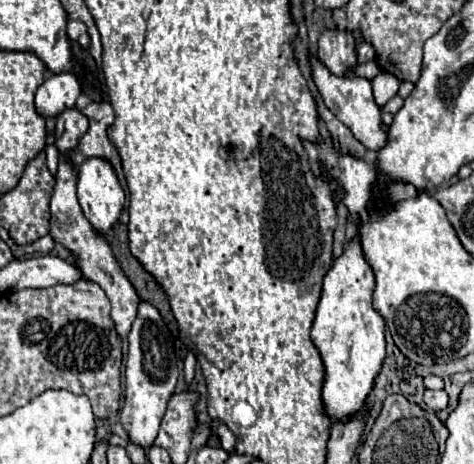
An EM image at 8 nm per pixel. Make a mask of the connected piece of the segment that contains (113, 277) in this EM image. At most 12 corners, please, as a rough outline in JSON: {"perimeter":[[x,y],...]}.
{"perimeter":[[59,158],[51,236],[99,284],[117,336],[129,336],[139,296],[77,200],[77,174]]}

